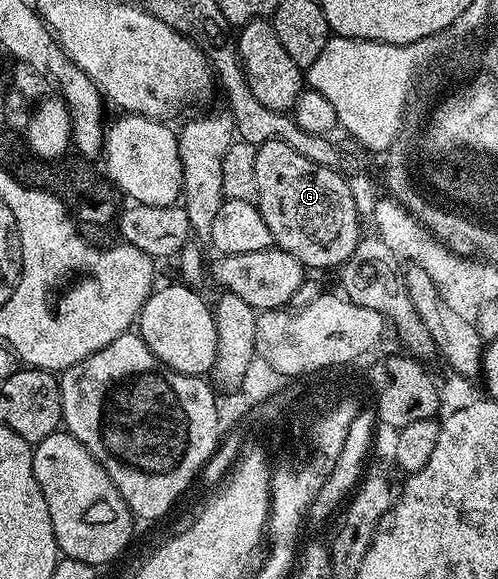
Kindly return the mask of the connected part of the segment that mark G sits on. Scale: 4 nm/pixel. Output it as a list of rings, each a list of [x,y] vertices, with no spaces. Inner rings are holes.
[[[267,141],[257,146],[255,178],[259,185],[259,198],[256,206],[263,214],[263,222],[267,222],[267,230],[271,230],[274,245],[287,250],[287,254],[292,254],[294,258],[299,258],[299,262],[309,270],[340,269],[357,243],[363,239],[361,220],[357,217],[359,209],[349,189],[349,180],[339,173],[337,168],[329,168],[304,157],[287,142]]]

